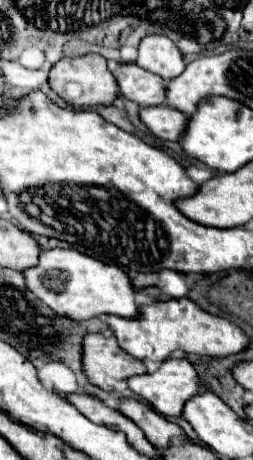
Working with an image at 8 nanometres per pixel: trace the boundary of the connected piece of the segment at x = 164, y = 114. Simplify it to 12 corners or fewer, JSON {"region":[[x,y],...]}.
{"region":[[169,105],[141,107],[139,117],[155,137],[177,141],[185,113]]}

